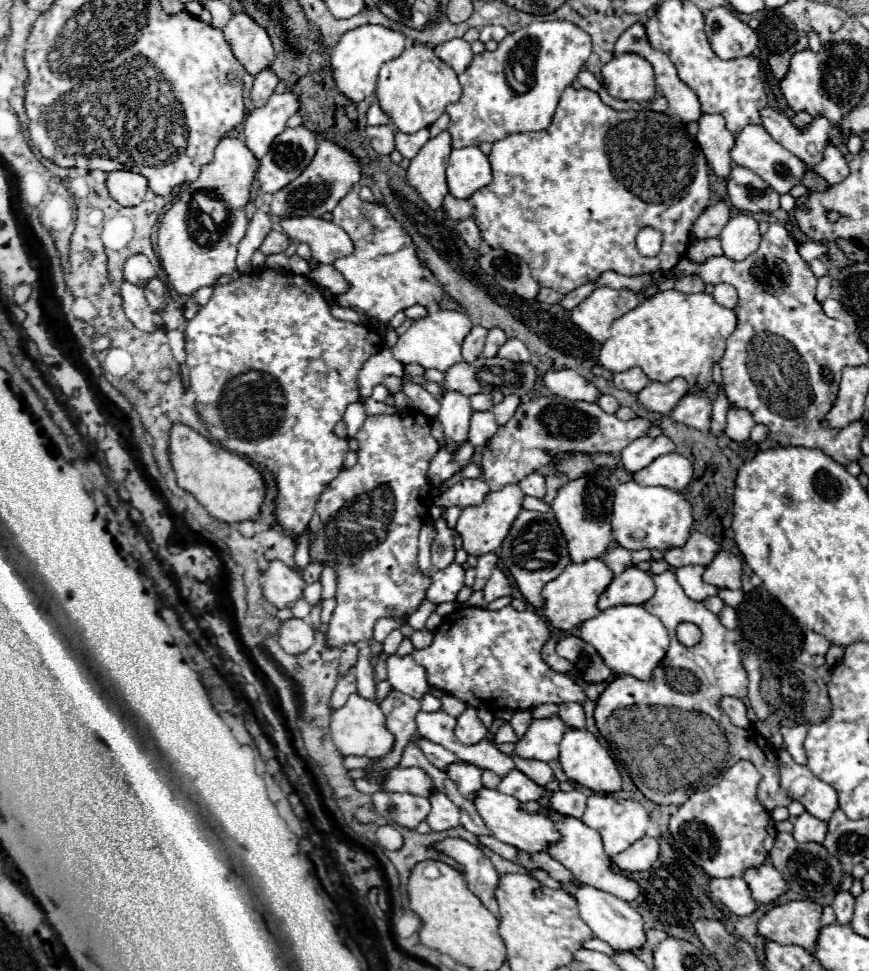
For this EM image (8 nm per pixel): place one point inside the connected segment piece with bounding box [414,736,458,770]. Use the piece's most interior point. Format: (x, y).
(438, 755)

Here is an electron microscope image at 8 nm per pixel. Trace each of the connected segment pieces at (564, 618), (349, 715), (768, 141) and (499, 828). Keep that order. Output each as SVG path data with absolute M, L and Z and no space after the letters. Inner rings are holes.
M600 558L582 562L582 564L570 564L558 578L550 580L542 590L544 618L550 622L552 628L560 632L570 632L578 628L584 620L600 614L596 602L598 602L598 596L608 588L608 582L612 582L612 578L614 578L612 570Z
M354 692L348 698L348 702L332 714L330 732L332 732L332 740L334 740L336 748L344 756L352 754L352 756L380 758L380 756L388 754L388 750L392 748L392 734L388 734L388 730L384 730L384 716L382 716L380 706L374 700L360 696L358 692Z
M746 126L740 134L736 134L734 148L730 150L730 158L738 166L746 166L752 172L756 172L760 178L764 178L778 194L790 192L794 184L800 184L800 178L806 170L806 164L800 162L794 154L784 150L778 142L770 138L770 134L762 126Z
M482 788L482 790L476 792L472 802L474 802L480 818L484 820L484 824L492 830L492 834L498 840L502 840L510 846L516 846L524 852L542 852L544 846L548 846L548 842L556 842L556 838L560 838L560 834L556 834L556 828L552 826L552 822L542 812L536 812L536 814L522 812L516 798L506 796L498 790Z

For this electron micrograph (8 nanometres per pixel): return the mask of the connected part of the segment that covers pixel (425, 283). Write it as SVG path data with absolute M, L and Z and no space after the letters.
M350 188L348 194L332 210L332 222L346 230L354 240L354 252L338 258L334 264L344 274L348 290L336 296L336 304L352 308L366 318L390 320L396 312L414 304L436 308L436 294L444 294L444 288L434 280L434 274L422 266L412 246L412 238L400 228L400 224L380 204L368 204L358 198L358 190Z

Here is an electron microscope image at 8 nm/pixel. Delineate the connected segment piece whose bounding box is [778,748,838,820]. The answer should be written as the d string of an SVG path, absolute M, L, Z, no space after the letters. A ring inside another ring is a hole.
M780 748L778 752L778 764L780 764L780 778L782 788L790 794L792 800L798 800L804 810L818 820L828 820L836 806L836 790L816 778L808 766L796 764L786 748Z

